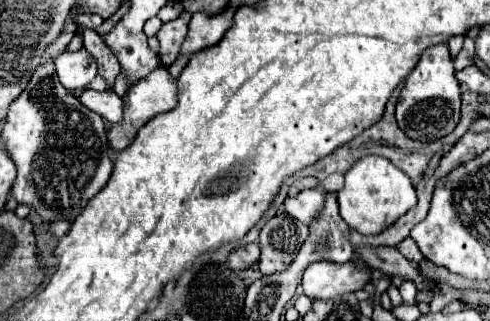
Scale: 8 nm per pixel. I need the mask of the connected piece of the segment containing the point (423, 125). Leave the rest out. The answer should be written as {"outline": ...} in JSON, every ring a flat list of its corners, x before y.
{"outline":[[441,43,427,47,411,75,405,79,405,85,397,101,397,123,401,131,417,141,437,141,449,135,459,123,459,107,461,87,455,79,455,69,447,45]]}

